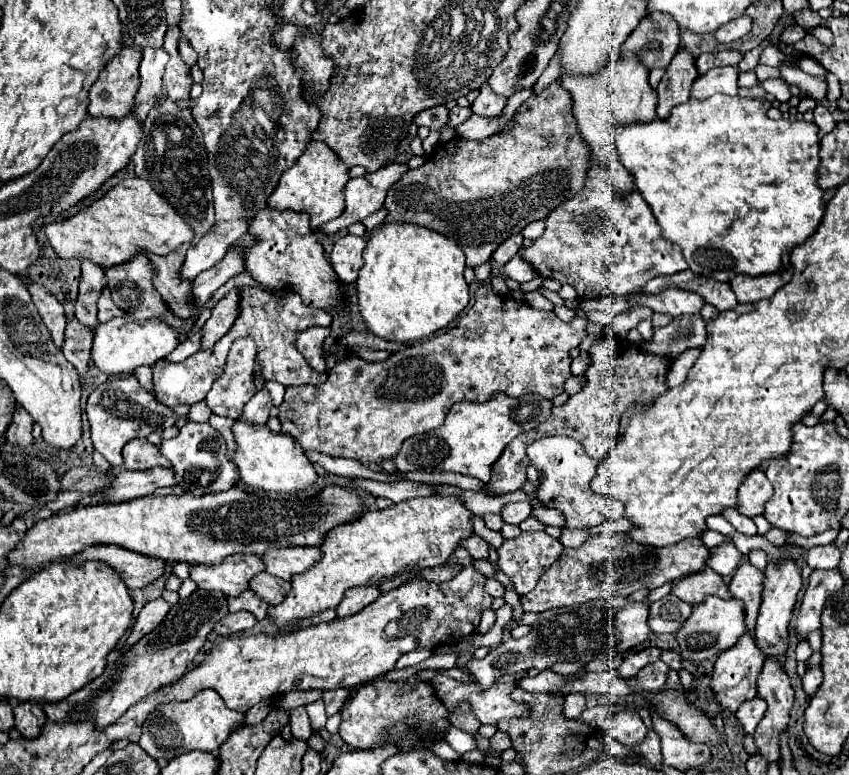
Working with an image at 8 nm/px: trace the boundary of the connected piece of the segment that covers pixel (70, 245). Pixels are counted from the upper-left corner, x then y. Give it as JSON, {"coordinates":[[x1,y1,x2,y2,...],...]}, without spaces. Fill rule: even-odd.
{"coordinates":[[125,179,103,199,93,201,75,217,43,227,49,243,61,259,89,259,101,269,131,261,139,253,169,255,181,243,195,237,193,227,159,195,145,179]]}

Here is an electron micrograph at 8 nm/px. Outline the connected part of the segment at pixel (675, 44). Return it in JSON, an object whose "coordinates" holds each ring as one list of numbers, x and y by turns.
{"coordinates":[[649,13,623,43,623,51,639,55,647,69,667,67,681,43,679,25,667,13]]}

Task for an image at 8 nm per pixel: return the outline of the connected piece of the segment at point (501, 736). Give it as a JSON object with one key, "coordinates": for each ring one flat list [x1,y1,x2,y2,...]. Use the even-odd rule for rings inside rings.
{"coordinates":[[497,731,493,737,491,737,491,751,493,753,501,753,505,751,507,747,511,747,511,737,503,731]]}

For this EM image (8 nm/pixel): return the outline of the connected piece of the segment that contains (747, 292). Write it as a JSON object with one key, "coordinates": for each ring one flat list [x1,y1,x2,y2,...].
{"coordinates":[[769,273,769,275,735,275,731,279,731,289,737,295,739,303,755,303,759,299,769,299,773,293,783,285,779,273]]}

